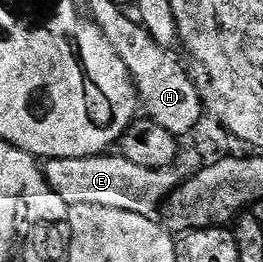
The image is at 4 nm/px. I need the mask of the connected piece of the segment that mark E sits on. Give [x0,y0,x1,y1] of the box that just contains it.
[43,152,182,215]

